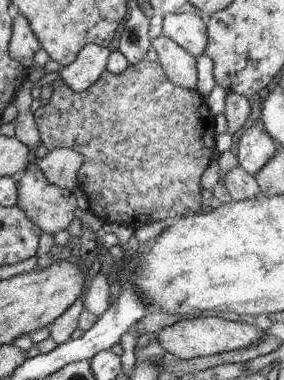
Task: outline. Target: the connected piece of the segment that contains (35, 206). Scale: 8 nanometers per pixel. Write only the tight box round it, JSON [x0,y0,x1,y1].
[17,164,77,236]

